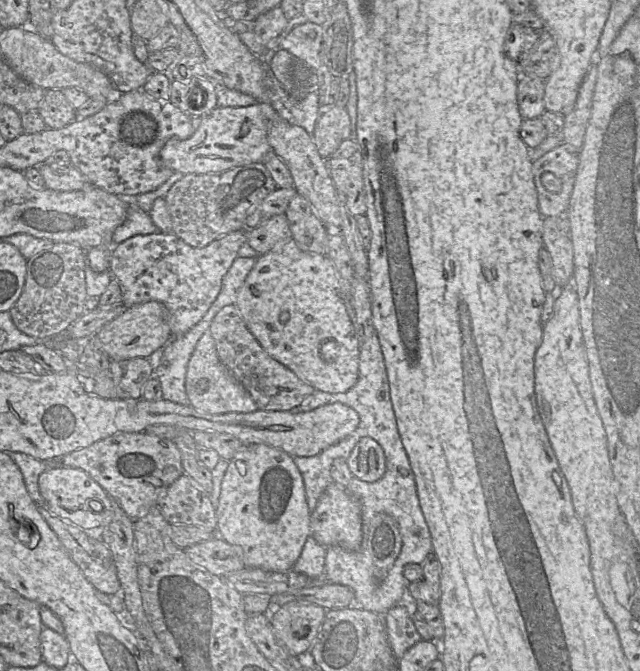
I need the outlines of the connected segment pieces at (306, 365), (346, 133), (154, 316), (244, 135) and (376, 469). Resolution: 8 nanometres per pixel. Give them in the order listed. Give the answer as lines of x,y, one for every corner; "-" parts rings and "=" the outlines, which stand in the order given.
289,238
276,249
266,254
259,255
256,258
254,268
247,276
243,287
239,291
236,305
239,308
248,329
262,348
272,358
286,366
302,381
311,385
315,390
329,394
341,394
350,390
357,383
359,377
360,343
352,321
350,292
348,292
348,288
345,284
340,282
339,273
334,263
327,255
309,253
301,249
293,238
=
332,105
322,108
312,139
325,160
329,159
340,144
351,136
351,121
345,107
=
148,301
127,308
93,337
97,339
103,351
112,361
148,359
152,353
162,349
171,339
167,309
158,301
=
271,102
245,107
216,106
198,118
197,129
191,137
169,139
159,153
159,159
166,167
183,174
221,173
236,166
264,161
272,150
267,139
267,124
276,112
=
371,438
361,439
346,462
353,477
365,482
377,482
386,473
384,452
381,446

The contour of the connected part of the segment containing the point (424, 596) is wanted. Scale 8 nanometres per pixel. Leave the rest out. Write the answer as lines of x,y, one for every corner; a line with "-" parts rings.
434,551
428,554
421,567
422,577
417,581
408,583
408,595
416,601
438,606
441,595
441,565

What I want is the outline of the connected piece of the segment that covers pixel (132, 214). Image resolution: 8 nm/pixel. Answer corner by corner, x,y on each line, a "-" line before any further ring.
120,196
128,199
127,216
124,222
119,225
112,234
112,245
136,236
148,235
158,231
158,228
151,220
149,212
143,211
135,202
136,196

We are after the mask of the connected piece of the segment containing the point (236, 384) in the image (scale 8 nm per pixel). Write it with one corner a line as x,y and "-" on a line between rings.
208,331
197,342
195,350
189,360
185,389
190,406
200,413
209,415
229,413
247,414
259,410
248,391
220,361
215,341

